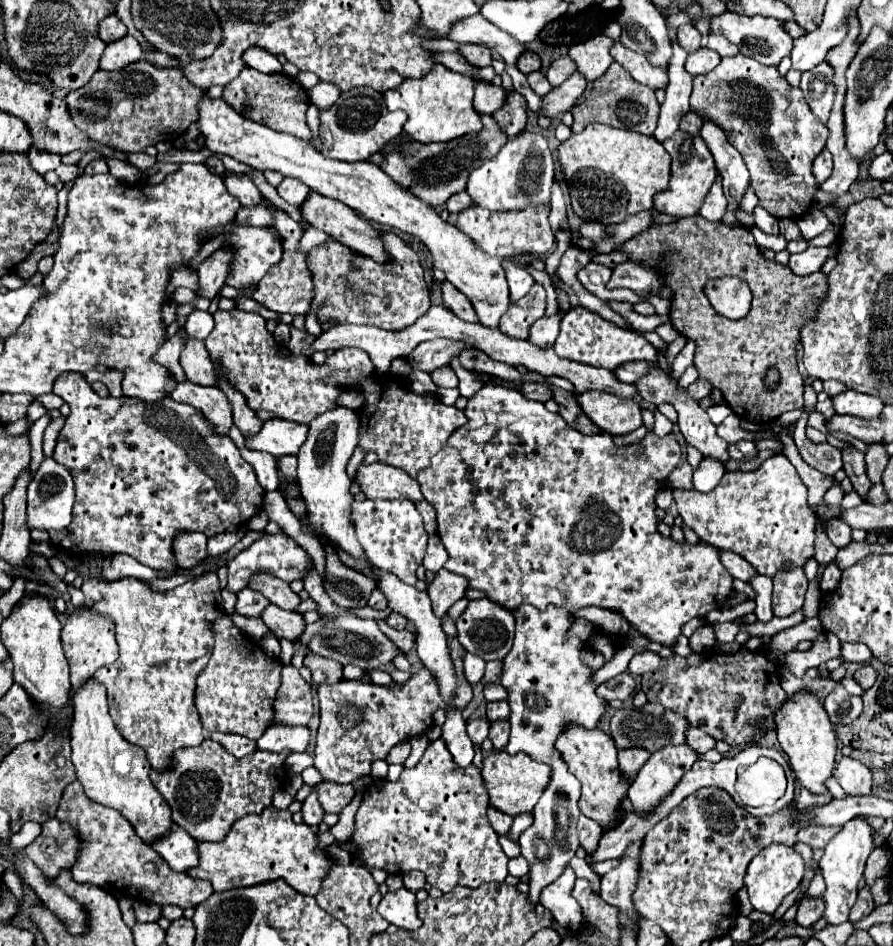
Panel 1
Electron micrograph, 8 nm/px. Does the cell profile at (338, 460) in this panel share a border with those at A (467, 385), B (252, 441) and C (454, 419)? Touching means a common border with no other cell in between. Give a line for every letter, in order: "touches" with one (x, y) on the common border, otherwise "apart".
A: apart
B: touches (304, 441)
C: touches (358, 427)

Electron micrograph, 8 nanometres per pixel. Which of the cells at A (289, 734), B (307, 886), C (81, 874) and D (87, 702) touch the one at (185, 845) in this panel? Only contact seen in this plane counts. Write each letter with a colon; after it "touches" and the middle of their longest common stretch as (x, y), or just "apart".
A: apart
B: touches (197, 857)
C: touches (165, 860)
D: touches (161, 835)

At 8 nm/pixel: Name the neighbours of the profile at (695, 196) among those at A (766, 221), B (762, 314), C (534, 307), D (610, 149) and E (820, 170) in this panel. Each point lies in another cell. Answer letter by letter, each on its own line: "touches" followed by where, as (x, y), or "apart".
A: apart
B: touches (689, 216)
C: apart
D: touches (669, 176)
E: apart

